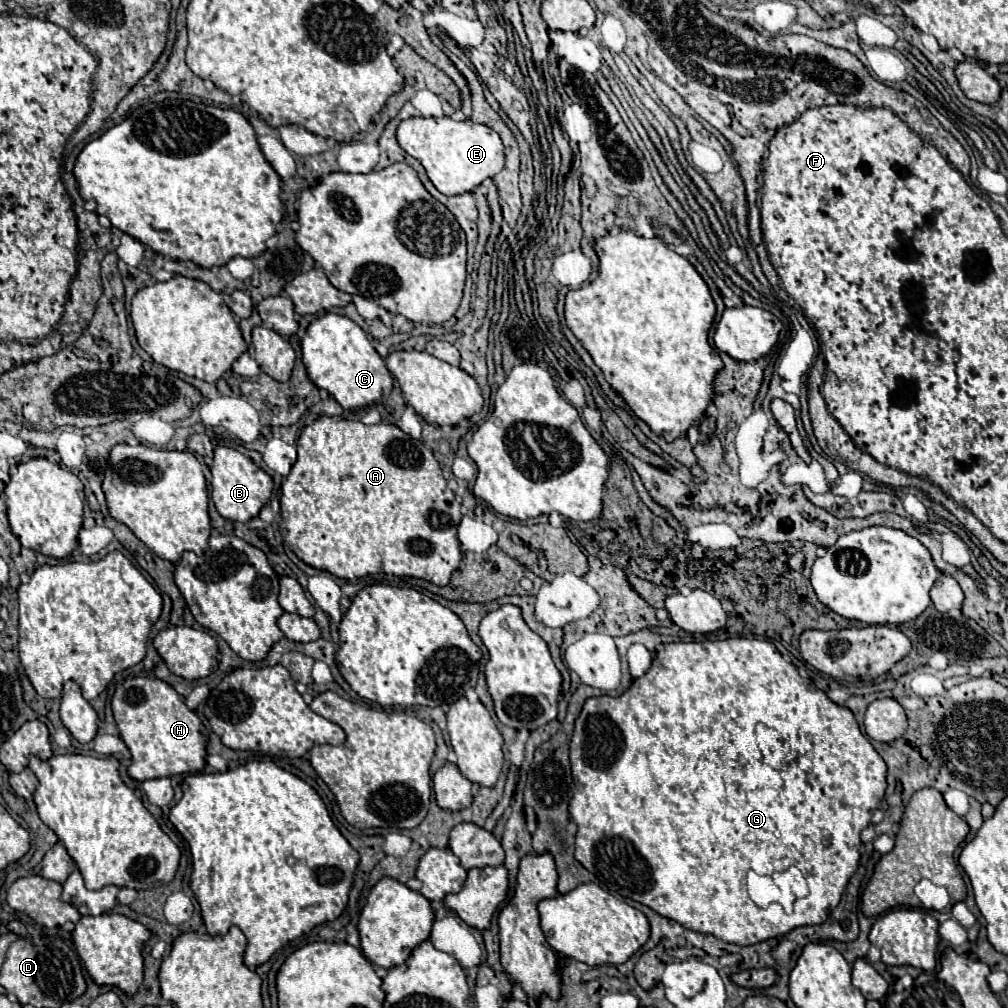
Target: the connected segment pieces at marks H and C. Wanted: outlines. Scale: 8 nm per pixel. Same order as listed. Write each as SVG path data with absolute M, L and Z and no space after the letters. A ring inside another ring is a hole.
M132 677L116 687L112 697L112 713L120 729L120 737L132 753L130 777L136 781L172 777L180 773L198 773L206 765L208 733L200 717L186 707L168 683L152 677Z
M326 313L312 321L302 341L302 361L316 387L326 389L344 409L360 409L388 399L392 391L392 375L370 345L366 331L352 319L336 313Z

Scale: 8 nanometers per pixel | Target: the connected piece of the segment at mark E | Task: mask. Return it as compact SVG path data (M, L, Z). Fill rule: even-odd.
M410 117L398 125L396 135L400 147L422 163L434 187L444 195L470 193L504 167L504 145L500 135L486 125L454 121L450 117Z

